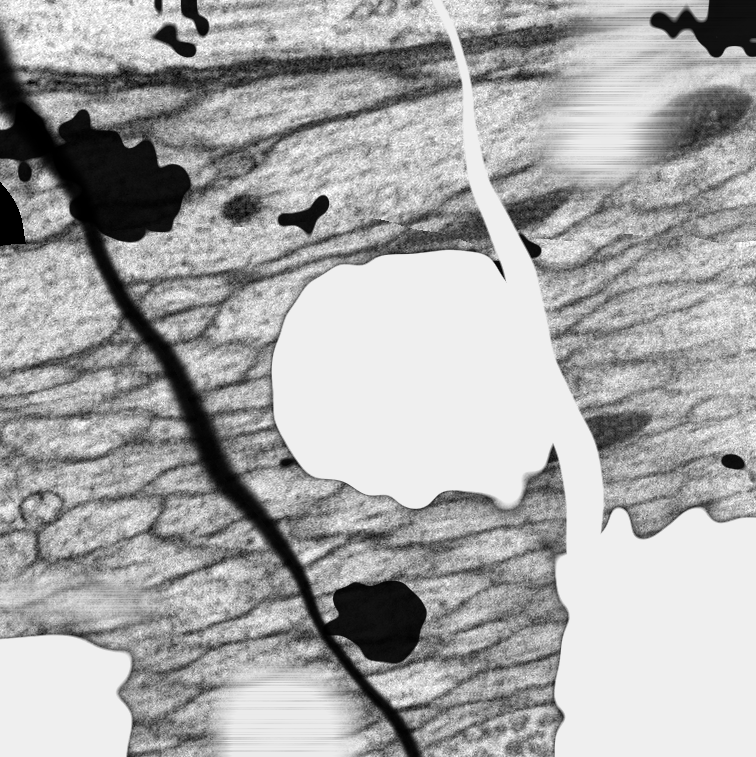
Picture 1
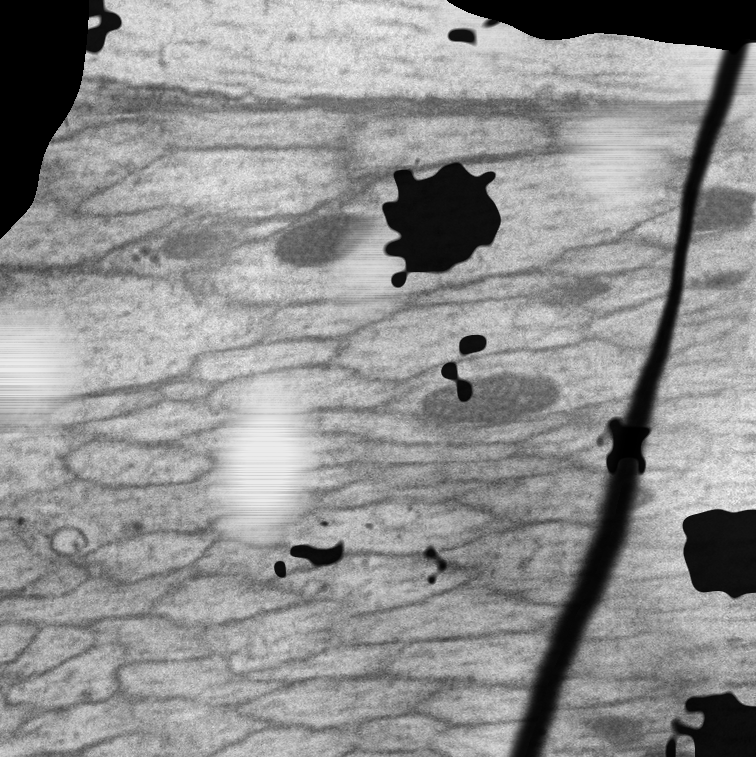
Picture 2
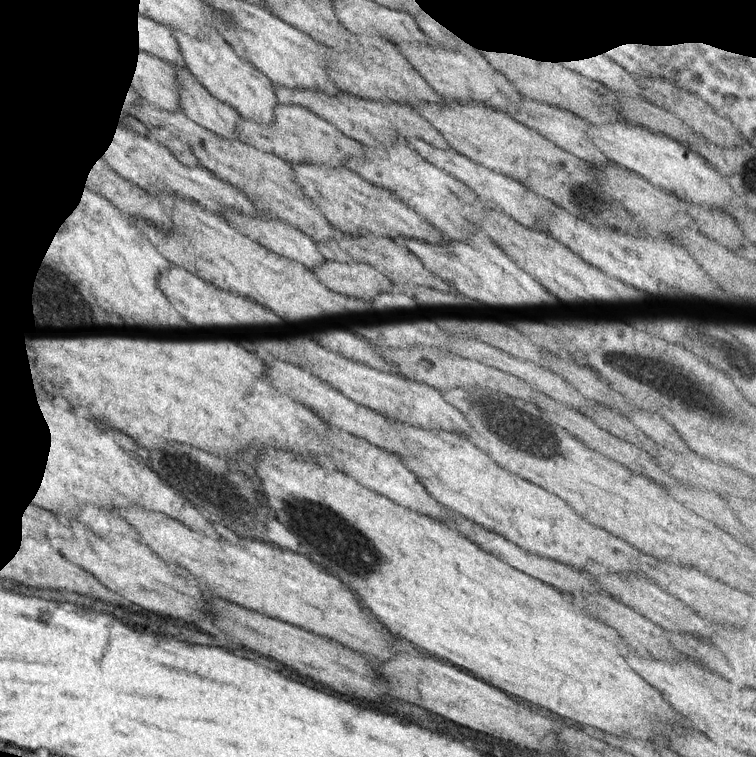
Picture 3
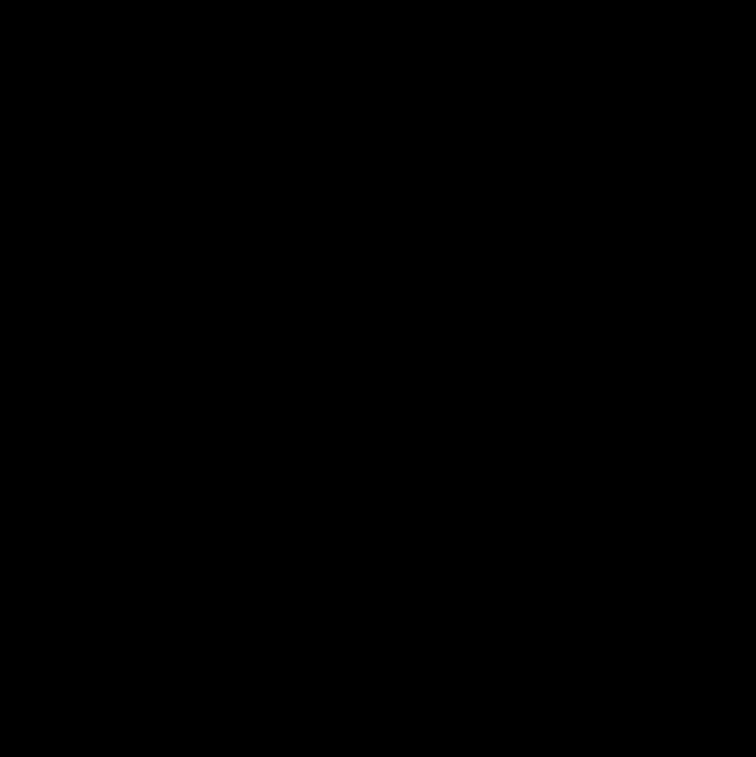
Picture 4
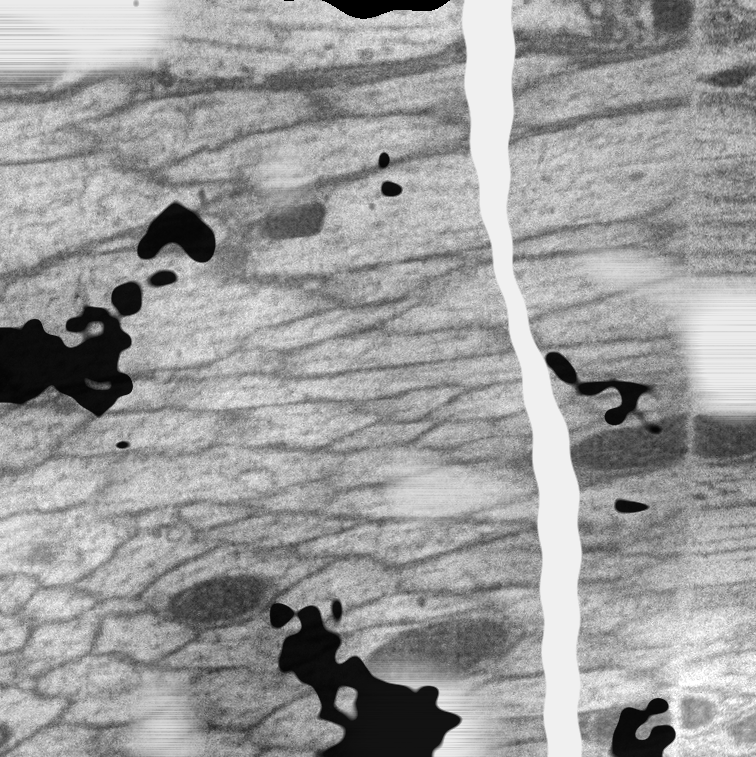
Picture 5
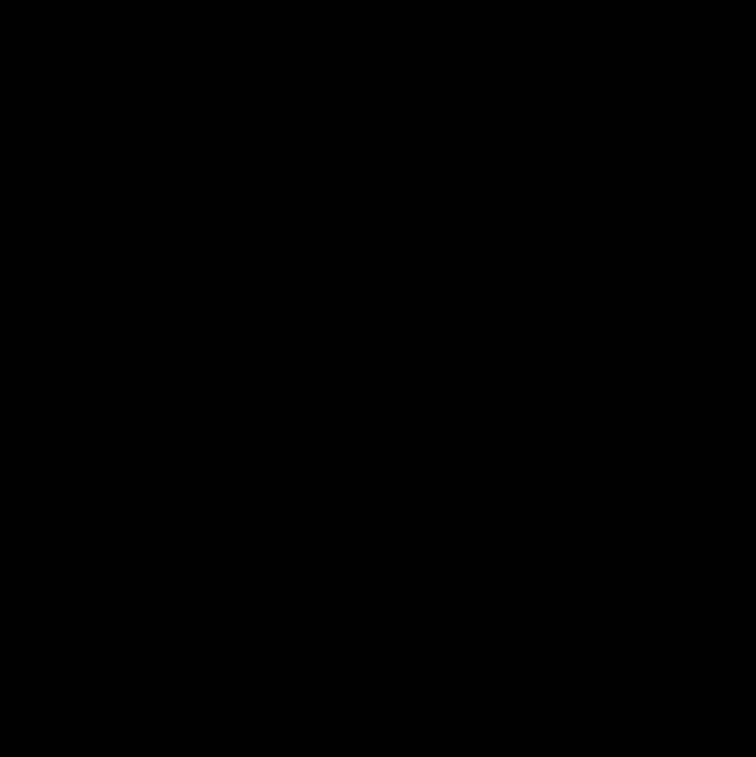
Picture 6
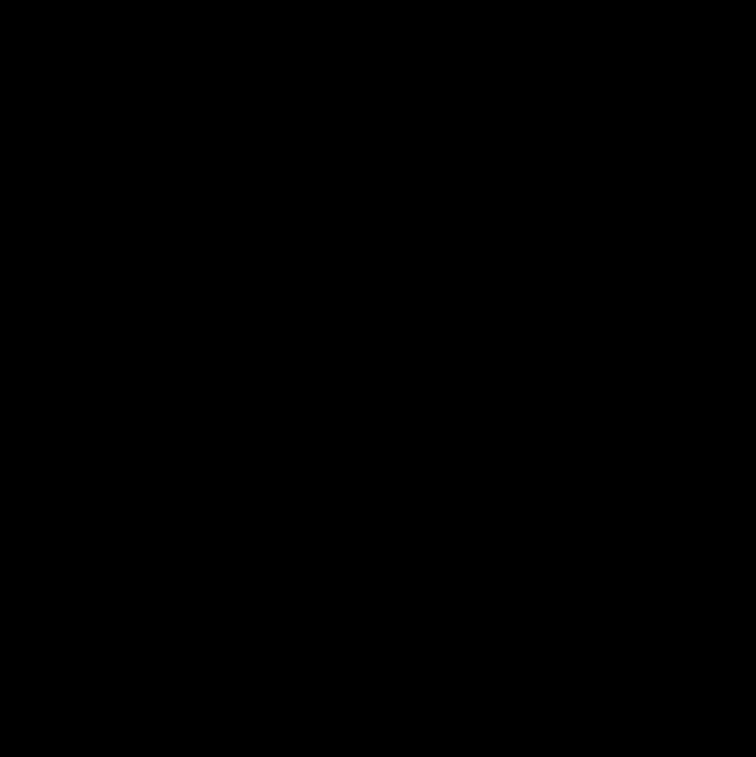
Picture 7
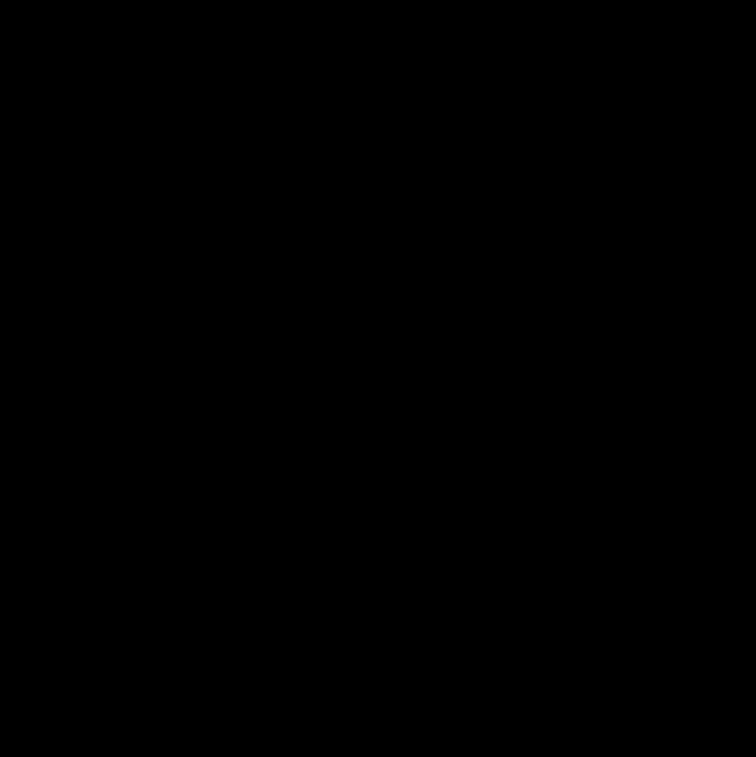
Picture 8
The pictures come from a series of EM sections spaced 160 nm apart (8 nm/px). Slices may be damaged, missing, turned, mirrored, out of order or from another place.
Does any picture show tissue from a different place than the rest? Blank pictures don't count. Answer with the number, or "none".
none

